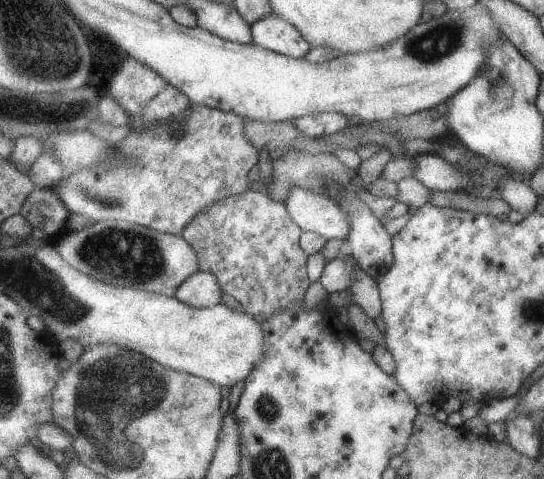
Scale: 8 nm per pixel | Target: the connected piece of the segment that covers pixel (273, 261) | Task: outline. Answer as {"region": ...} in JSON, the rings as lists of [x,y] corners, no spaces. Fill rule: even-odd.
{"region":[[[251,188],[243,194],[214,202],[209,209],[203,209],[190,222],[183,235],[199,251],[202,270],[216,274],[226,294],[240,300],[250,315],[265,314],[269,317],[283,309],[305,305],[303,299],[313,284],[313,279],[309,270],[310,254],[302,245],[304,231],[291,216],[287,203],[276,200],[257,188]]]}

